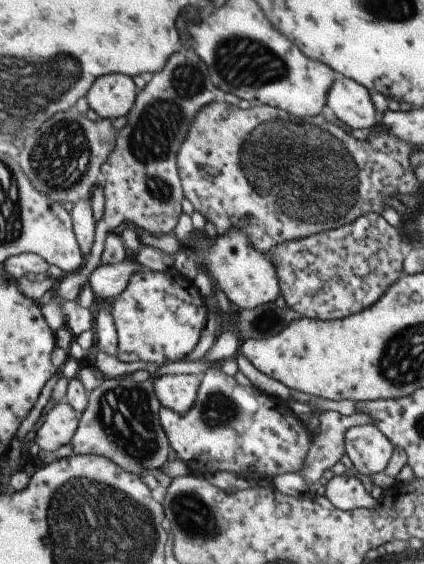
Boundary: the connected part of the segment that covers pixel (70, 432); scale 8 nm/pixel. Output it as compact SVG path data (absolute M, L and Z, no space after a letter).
M66 401L59 402L45 416L34 442L39 449L52 452L71 444L81 424L80 414Z

